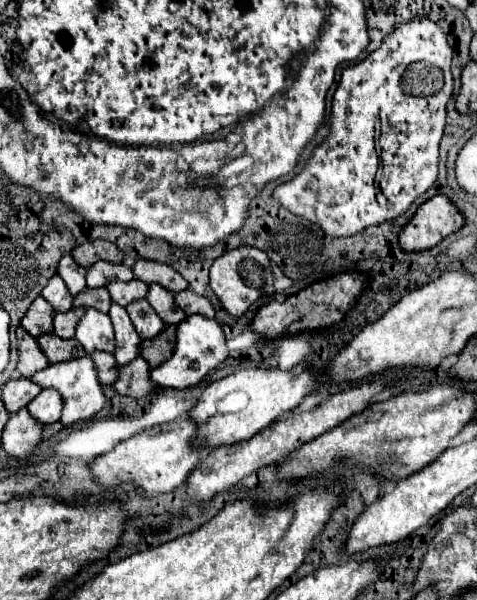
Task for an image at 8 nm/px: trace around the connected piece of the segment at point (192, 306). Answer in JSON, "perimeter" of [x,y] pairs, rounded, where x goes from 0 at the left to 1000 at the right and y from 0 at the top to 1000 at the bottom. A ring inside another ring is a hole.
{"perimeter":[[[390,482],[390,485],[369,488],[365,498],[369,498],[373,512],[382,512],[382,518],[390,518],[390,525],[419,522],[419,525],[428,525],[428,528],[449,528],[449,512],[444,512],[444,505],[440,505],[432,495],[407,488],[403,482]]]}

